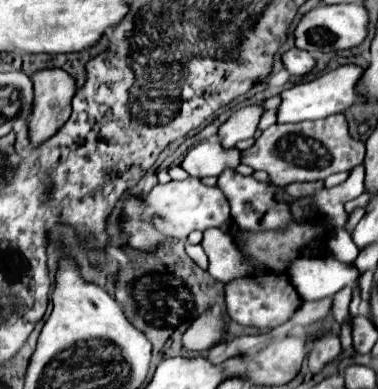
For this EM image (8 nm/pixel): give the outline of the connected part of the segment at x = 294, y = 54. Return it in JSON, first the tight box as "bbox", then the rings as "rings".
{"bbox":[283,48,317,76],"rings":[[[293,48],[293,50],[289,50],[289,52],[283,54],[283,64],[285,64],[285,68],[293,76],[305,76],[305,74],[309,74],[309,72],[315,70],[317,60],[307,50]]]}

